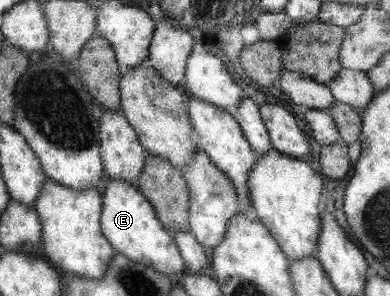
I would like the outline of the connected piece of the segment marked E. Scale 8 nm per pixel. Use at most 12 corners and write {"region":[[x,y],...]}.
{"region":[[109,179],[100,230],[117,254],[175,280],[183,261],[154,207]]}

